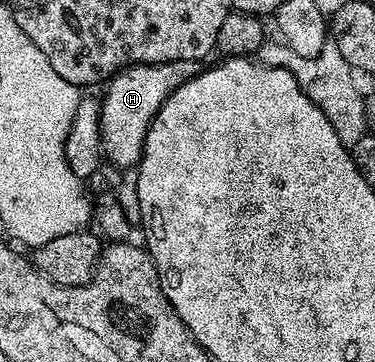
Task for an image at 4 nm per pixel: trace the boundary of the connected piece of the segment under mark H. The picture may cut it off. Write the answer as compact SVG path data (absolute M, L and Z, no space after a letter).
M174 60L160 64L133 64L106 81L107 93L101 96L99 106L99 142L102 155L119 170L131 170L143 157L143 143L149 126L177 86L189 82L201 71L200 61Z

